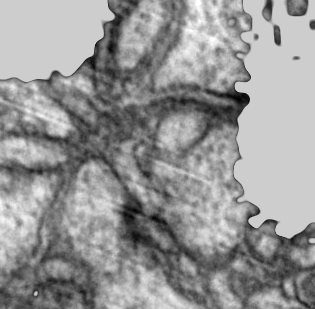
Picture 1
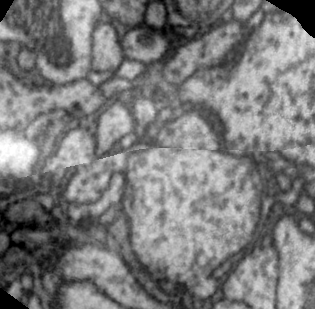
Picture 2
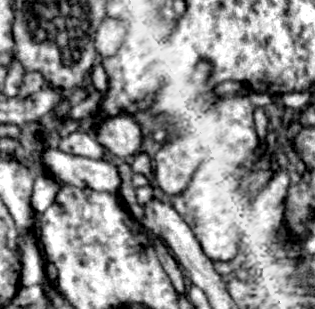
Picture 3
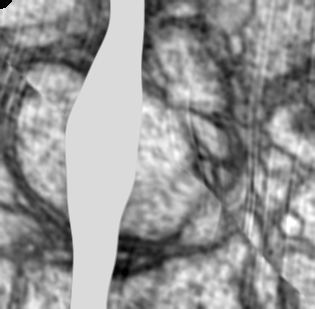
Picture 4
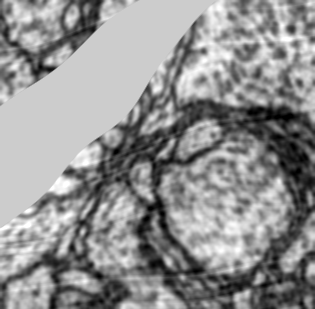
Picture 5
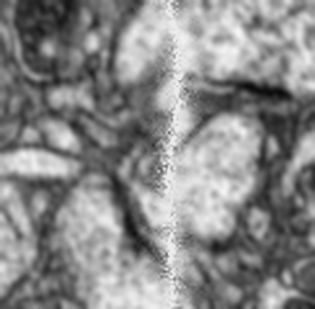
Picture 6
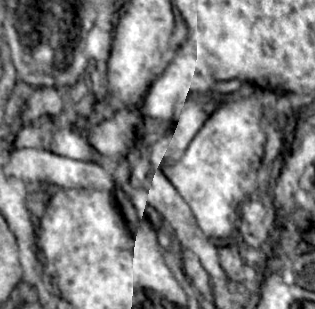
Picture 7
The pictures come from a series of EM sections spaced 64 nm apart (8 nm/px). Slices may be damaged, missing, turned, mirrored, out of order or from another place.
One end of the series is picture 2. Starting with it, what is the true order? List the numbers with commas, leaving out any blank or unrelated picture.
2, 4, 5, 1, 6, 7, 3

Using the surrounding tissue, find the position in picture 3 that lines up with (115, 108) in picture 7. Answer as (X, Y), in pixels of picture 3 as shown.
(121, 105)

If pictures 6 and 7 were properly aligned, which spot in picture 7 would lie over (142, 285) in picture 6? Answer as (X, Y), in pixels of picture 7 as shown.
(141, 258)

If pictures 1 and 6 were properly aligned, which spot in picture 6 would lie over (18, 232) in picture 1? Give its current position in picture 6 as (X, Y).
(19, 244)

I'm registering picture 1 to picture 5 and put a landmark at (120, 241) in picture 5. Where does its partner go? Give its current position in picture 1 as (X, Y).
(106, 228)

